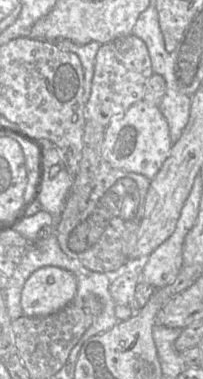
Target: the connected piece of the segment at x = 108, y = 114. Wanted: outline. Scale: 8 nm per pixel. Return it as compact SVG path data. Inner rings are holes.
M129 34L101 44L95 58L90 98L85 104L85 120L107 127L114 118L143 100L145 84L152 74L147 46L139 37Z

